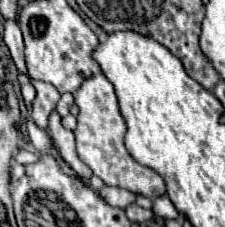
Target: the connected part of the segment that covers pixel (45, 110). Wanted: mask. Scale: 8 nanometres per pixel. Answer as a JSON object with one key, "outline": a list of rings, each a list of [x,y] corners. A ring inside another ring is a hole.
{"outline":[[[30,79],[34,91],[36,91],[36,97],[32,101],[32,109],[30,109],[30,117],[34,119],[34,123],[40,127],[40,129],[48,129],[48,117],[52,111],[56,111],[56,103],[60,101],[60,93],[54,85],[50,83],[44,83],[44,81],[36,81],[36,79]]]}

